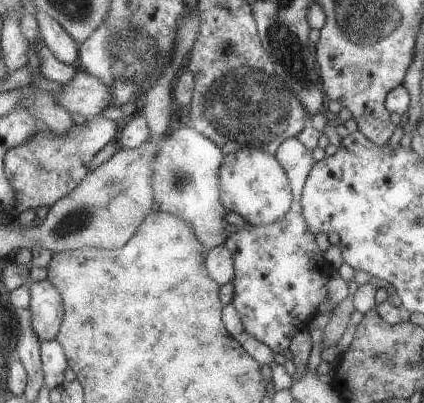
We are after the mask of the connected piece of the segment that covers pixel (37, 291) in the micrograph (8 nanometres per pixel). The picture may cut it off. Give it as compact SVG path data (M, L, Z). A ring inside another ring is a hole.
M45 279L32 282L29 291L29 322L34 334L40 342L55 339L63 320L63 305L58 290Z

